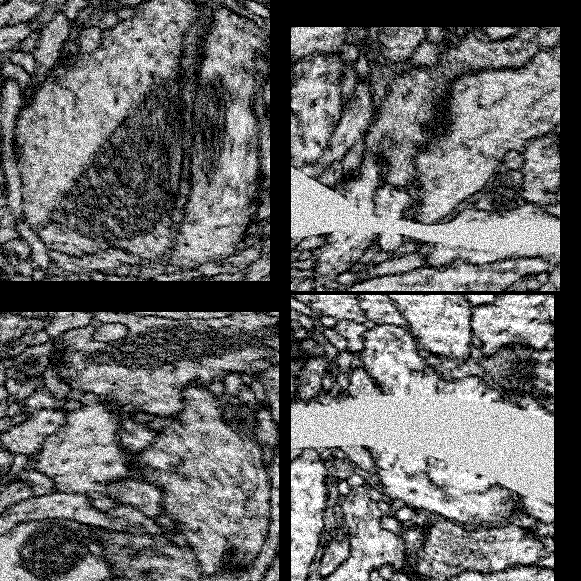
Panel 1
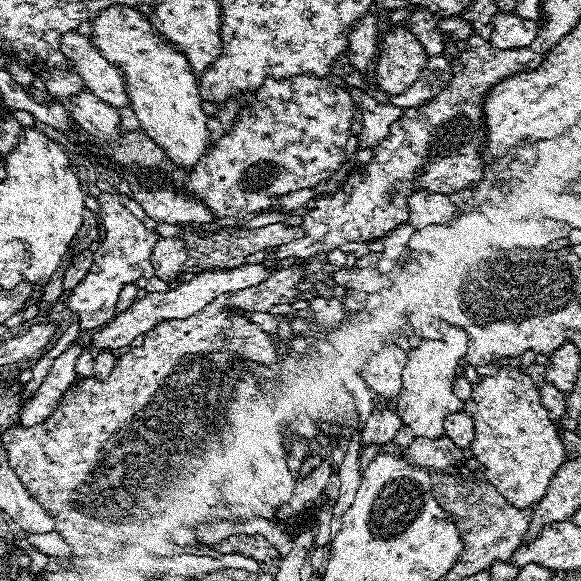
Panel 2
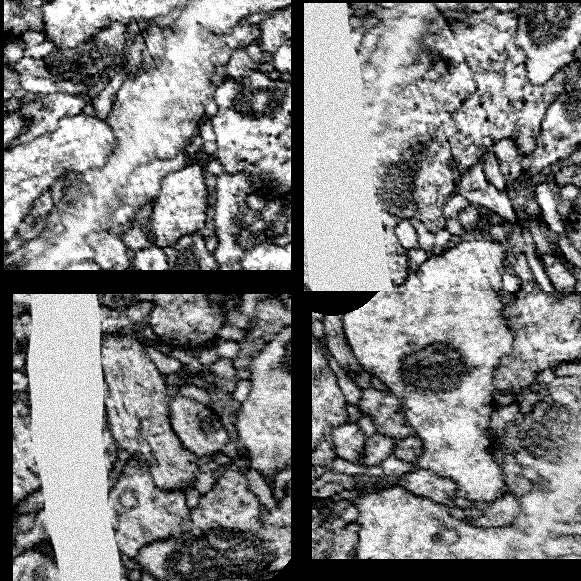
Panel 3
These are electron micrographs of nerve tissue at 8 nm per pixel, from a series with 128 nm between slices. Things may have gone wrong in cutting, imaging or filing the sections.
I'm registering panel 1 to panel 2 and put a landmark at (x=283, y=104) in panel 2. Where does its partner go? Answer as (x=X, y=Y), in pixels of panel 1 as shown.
(x=548, y=335)

